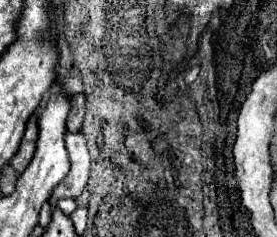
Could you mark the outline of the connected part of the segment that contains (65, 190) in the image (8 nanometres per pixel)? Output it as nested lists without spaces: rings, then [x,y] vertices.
[[[67,133],[65,135],[65,145],[71,157],[71,171],[65,175],[65,179],[53,189],[51,199],[67,199],[73,197],[77,199],[89,179],[89,149],[85,143],[85,135],[83,133]]]

